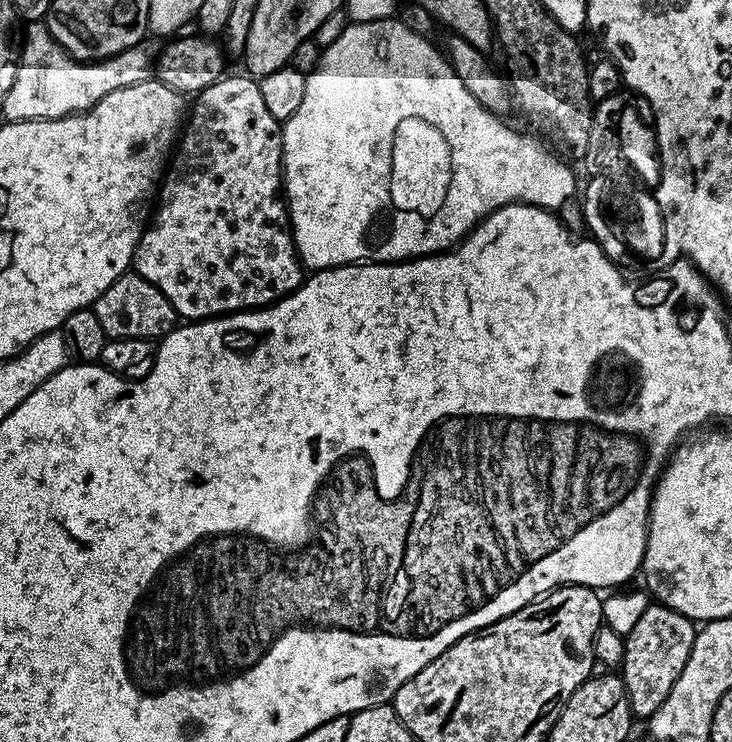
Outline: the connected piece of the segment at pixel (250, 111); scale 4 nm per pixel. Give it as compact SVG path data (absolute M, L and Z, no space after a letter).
M225 74L220 77L218 82L214 82L214 86L206 86L206 90L197 92L191 101L186 123L183 125L178 143L174 148L174 155L167 165L162 183L158 188L158 207L155 209L150 223L145 227L144 233L141 234L136 247L134 257L136 275L146 278L146 282L158 286L158 290L162 290L162 294L166 294L170 306L174 306L177 317L184 322L211 320L213 316L227 316L230 312L243 312L250 308L263 308L265 304L274 304L283 296L289 296L306 276L300 257L296 254L296 244L292 241L292 233L285 227L286 204L280 193L284 163L282 124L281 121L275 120L270 115L270 110L266 110L266 105L262 102L262 90L259 83L251 75L243 75Z

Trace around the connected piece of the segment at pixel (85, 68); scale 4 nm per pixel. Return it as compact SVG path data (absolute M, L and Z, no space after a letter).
M34 20L27 25L28 33L23 33L22 47L18 52L18 63L14 74L14 86L6 94L6 102L2 106L3 119L8 122L18 120L61 120L63 116L74 116L78 112L87 112L94 107L106 94L123 88L133 88L138 82L149 79L154 68L150 63L150 52L144 46L127 48L121 55L109 56L107 60L85 62L65 50L57 40L52 37L47 23L44 20Z

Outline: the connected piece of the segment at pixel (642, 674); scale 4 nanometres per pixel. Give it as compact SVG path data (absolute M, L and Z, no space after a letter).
M652 602L634 628L623 637L622 675L633 717L650 717L662 702L666 702L666 694L670 694L674 682L678 682L678 674L682 674L682 666L686 666L686 658L690 658L697 631L697 625L687 616L678 614L665 604Z

